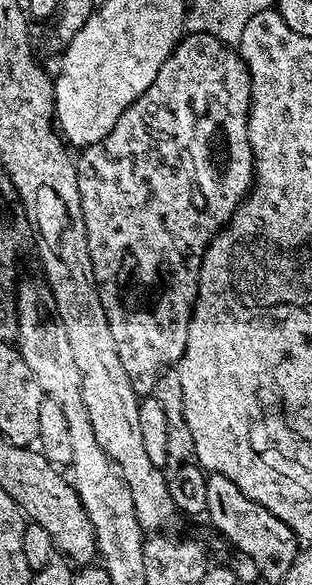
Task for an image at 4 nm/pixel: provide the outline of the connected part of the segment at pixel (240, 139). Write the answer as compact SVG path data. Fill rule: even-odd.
M191 31L180 40L178 46L165 59L161 71L157 71L157 79L149 83L149 91L145 91L117 119L113 131L105 135L97 143L86 146L77 157L75 174L77 187L81 195L81 211L85 223L85 235L89 247L89 259L93 267L95 285L99 288L99 298L105 307L105 315L109 319L109 331L113 331L113 343L117 347L117 355L121 359L121 367L125 367L125 375L129 375L129 383L133 391L140 395L151 395L155 392L155 384L159 376L178 366L185 343L189 335L191 309L195 305L195 297L199 294L199 268L203 262L205 251L212 239L223 230L230 221L237 207L251 191L255 176L255 161L251 158L251 148L247 138L247 116L251 110L251 80L247 71L247 63L232 46L220 41L211 33Z

